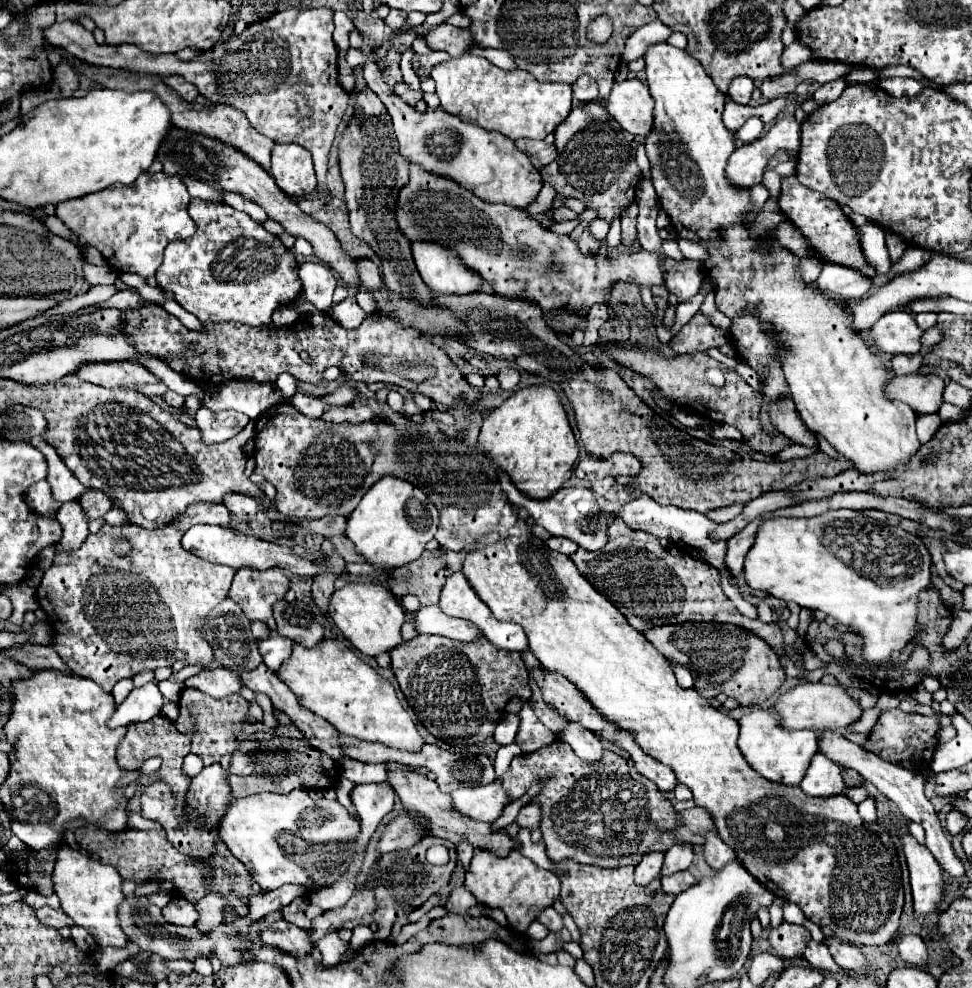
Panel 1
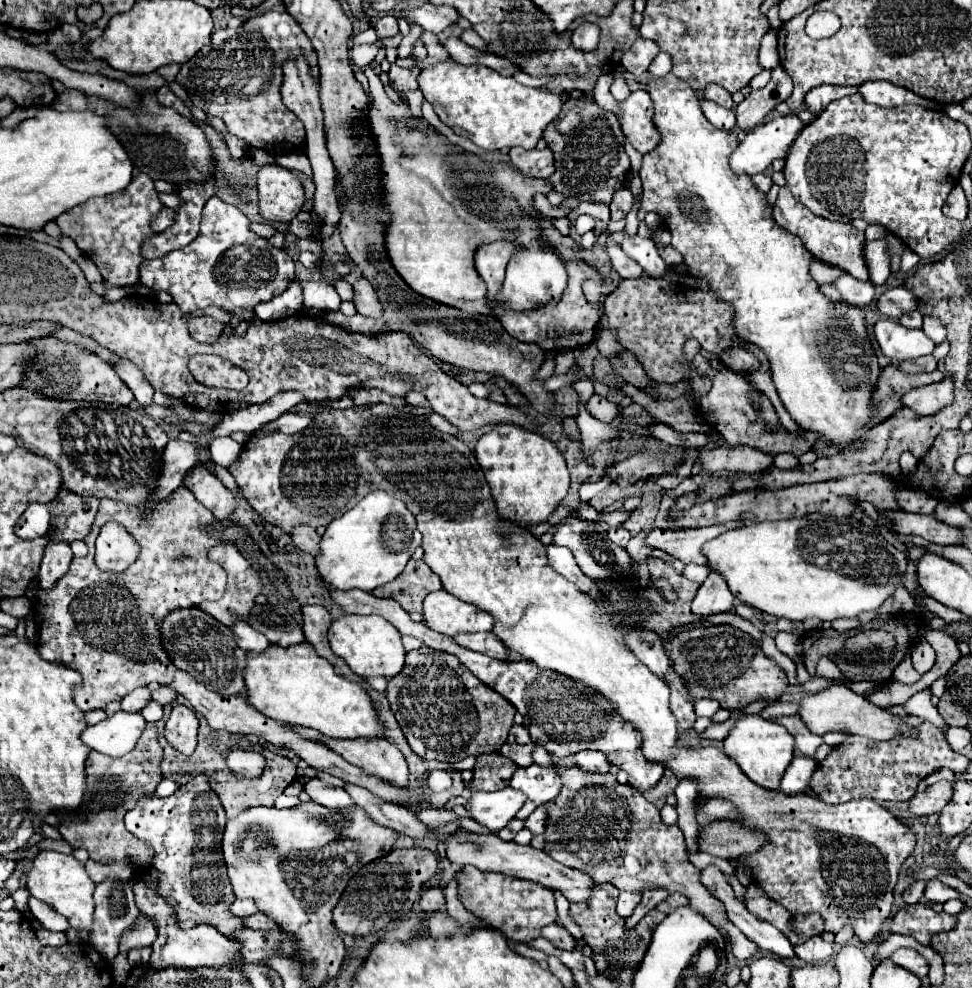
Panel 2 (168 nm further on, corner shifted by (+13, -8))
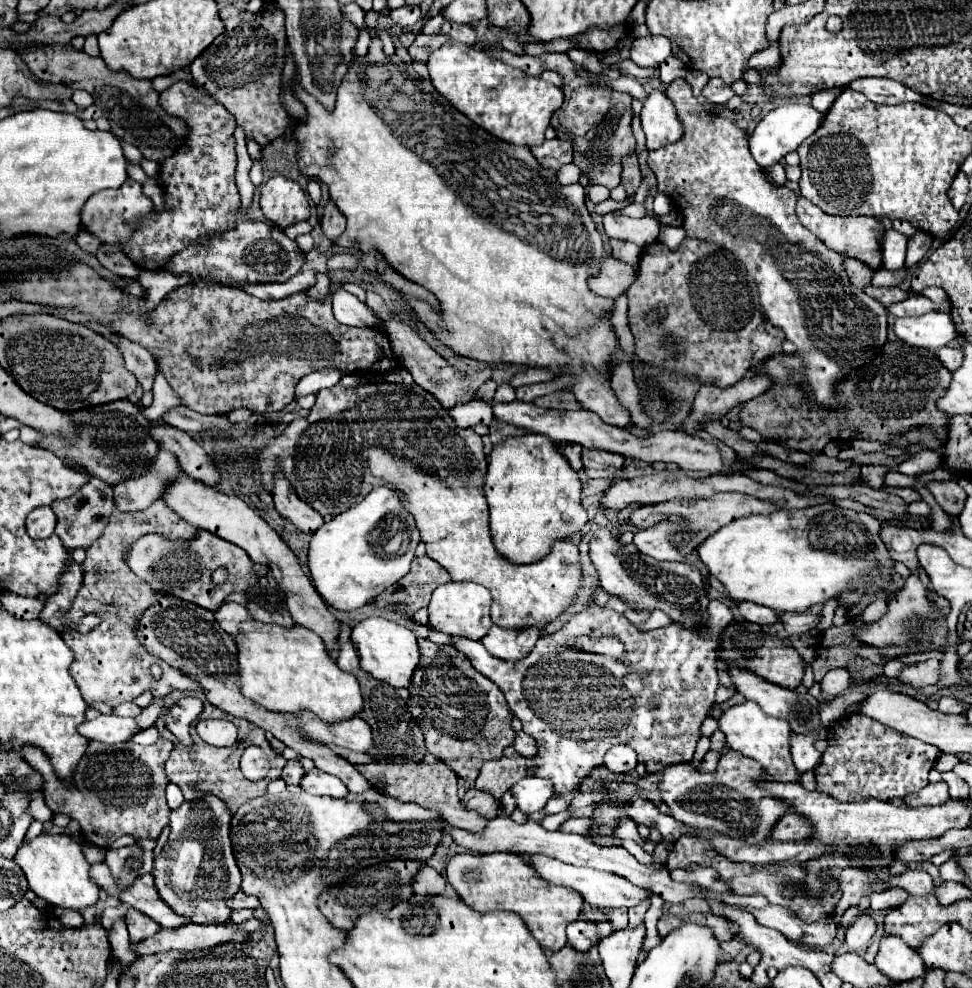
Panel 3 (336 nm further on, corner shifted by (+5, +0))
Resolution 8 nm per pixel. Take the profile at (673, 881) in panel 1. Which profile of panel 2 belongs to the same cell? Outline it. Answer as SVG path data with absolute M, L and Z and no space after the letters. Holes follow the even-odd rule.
M671 894L665 902L661 902L661 904L657 906L657 910L669 914L669 912L673 912L677 906L687 906L687 898L685 898L683 894Z

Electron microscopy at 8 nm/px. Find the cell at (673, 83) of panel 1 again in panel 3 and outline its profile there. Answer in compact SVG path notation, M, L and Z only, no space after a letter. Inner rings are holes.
M683 78L667 84L665 96L675 104L677 118L683 124L683 136L669 146L649 152L647 164L657 176L657 190L673 198L673 202L675 194L679 196L683 228L689 238L719 244L747 268L747 274L759 288L761 312L775 328L781 328L785 332L785 338L789 342L797 346L797 356L803 360L799 370L807 380L811 400L825 408L839 408L835 396L837 382L841 382L847 370L863 364L863 356L879 354L887 342L885 306L881 306L875 298L863 294L861 288L853 286L845 270L841 270L843 256L829 250L813 232L799 224L795 216L797 194L787 186L777 186L767 180L763 168L757 166L749 152L749 134L743 128L739 128L733 120L707 112L693 96L689 82Z

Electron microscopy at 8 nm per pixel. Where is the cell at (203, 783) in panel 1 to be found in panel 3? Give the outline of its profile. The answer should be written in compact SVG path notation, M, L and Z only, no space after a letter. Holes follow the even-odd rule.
M213 794L185 800L179 808L169 812L171 834L167 848L155 858L151 874L161 898L177 914L187 916L197 924L225 924L233 912L227 906L227 900L241 888L241 872L235 864L229 840L229 822L231 810Z

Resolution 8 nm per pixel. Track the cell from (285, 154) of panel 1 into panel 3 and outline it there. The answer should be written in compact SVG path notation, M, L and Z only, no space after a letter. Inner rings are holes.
M273 176L261 186L261 210L267 220L287 228L309 218L309 198L301 186L285 176Z

